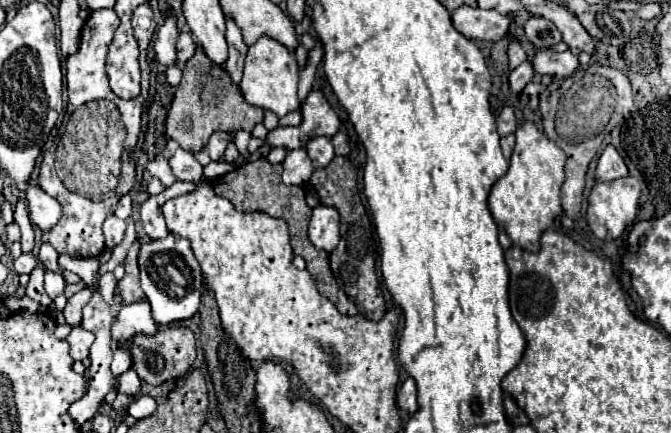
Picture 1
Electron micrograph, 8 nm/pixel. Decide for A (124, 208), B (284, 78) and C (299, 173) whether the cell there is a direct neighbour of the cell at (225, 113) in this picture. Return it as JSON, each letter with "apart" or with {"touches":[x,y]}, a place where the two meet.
{"A":"apart","B":{"touches":[247,101]},"C":"apart"}

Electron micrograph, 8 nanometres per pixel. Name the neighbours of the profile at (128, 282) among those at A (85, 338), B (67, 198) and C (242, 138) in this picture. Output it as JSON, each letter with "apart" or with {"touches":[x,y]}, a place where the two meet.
{"A":"apart","B":"apart","C":"apart"}

